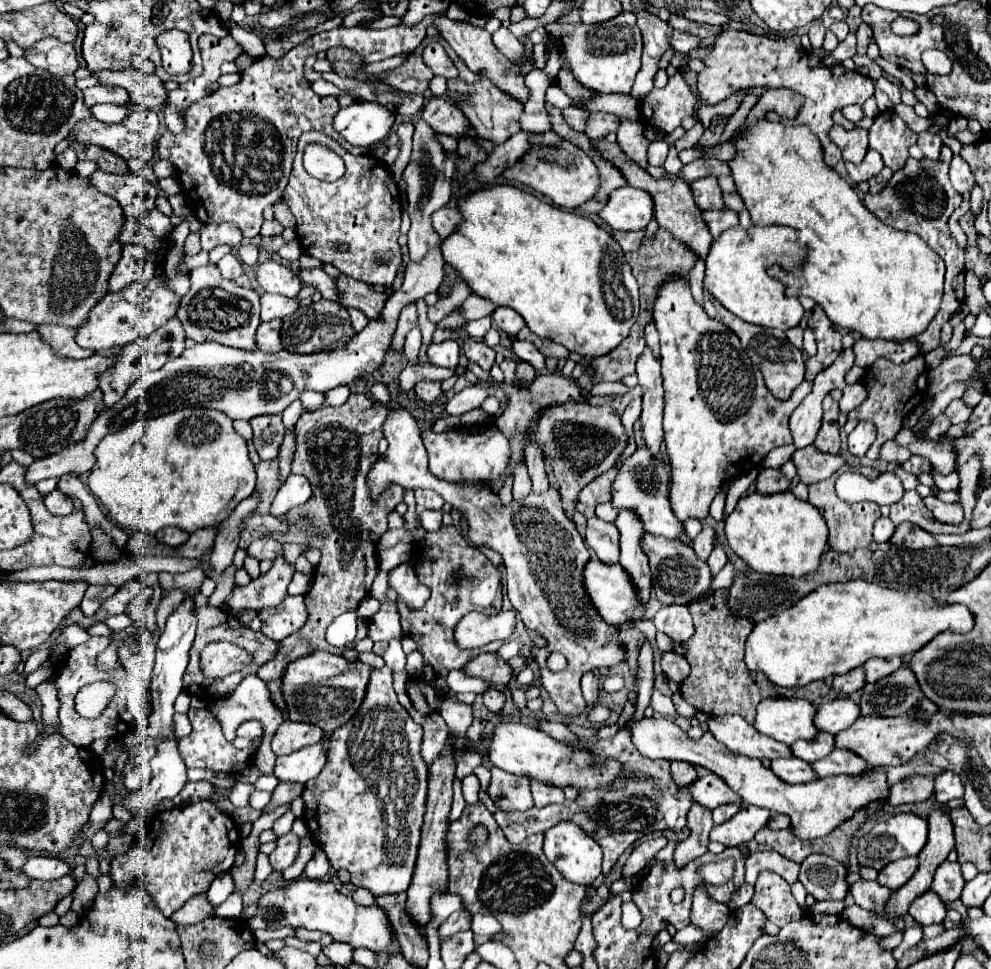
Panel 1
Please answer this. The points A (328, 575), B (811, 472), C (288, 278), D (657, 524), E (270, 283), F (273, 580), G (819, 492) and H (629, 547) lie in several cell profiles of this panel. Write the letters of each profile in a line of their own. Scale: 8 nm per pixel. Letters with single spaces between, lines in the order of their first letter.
A
B
C E
D
F
G
H

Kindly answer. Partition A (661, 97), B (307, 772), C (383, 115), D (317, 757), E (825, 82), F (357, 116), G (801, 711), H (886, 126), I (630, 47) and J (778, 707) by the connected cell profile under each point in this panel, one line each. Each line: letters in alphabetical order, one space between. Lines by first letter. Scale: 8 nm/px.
A
B D
C F
E
G J
H
I

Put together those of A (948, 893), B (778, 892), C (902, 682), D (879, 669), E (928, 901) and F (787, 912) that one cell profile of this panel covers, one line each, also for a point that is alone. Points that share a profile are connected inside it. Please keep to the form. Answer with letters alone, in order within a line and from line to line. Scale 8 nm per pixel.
A
B F
C
D
E

